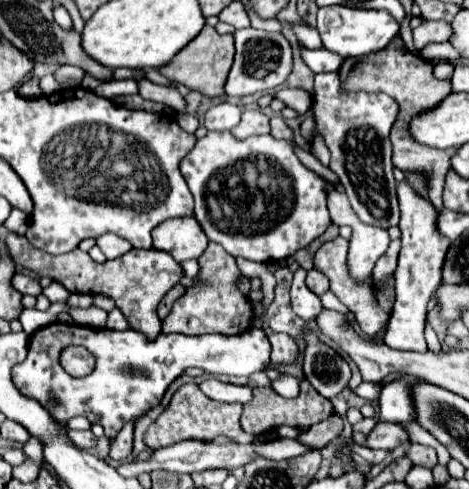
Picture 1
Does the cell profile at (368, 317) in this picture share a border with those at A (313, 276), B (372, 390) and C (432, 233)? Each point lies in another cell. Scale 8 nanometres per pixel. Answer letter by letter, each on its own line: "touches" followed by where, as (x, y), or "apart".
A: touches (324, 275)
B: apart
C: touches (394, 300)

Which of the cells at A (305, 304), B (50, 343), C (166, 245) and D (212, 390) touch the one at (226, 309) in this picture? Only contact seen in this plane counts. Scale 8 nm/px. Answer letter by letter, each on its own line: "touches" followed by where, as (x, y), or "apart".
A: apart
B: touches (205, 334)
C: touches (203, 251)
D: apart

